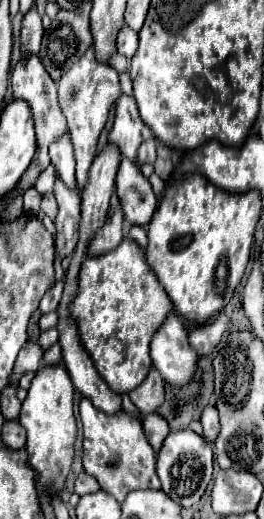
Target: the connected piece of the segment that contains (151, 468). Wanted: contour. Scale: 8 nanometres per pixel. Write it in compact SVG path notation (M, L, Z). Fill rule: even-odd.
M83 397L79 403L79 415L83 421L83 467L87 475L93 475L101 489L111 493L119 503L133 489L159 489L159 477L155 473L155 451L143 435L141 419L131 413L119 411L117 415L107 415Z

